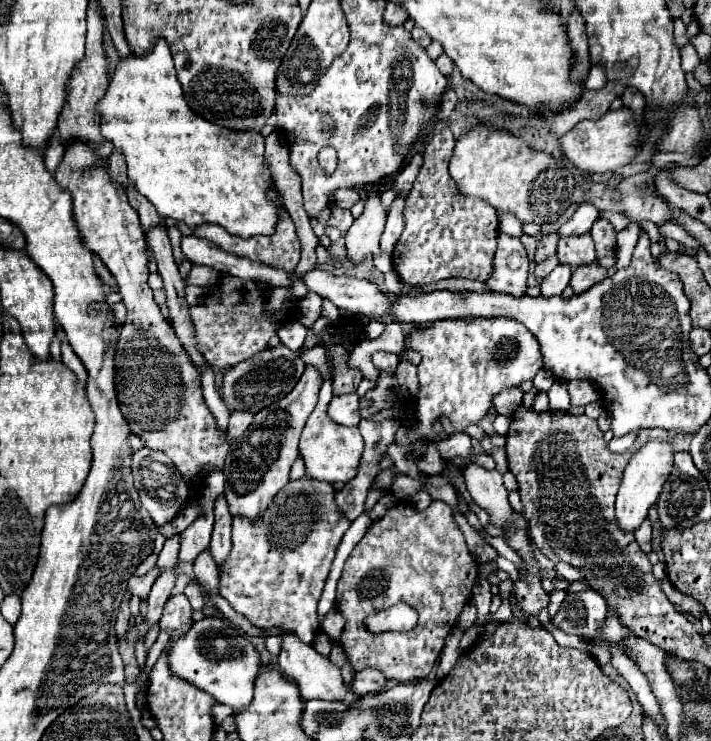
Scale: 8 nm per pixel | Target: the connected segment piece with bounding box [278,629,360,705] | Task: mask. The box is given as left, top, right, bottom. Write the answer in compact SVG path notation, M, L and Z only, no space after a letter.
M282 629L280 637L282 637L282 649L280 649L280 655L278 655L280 671L298 685L304 701L326 699L326 701L344 701L346 705L350 705L360 697L350 687L344 685L340 671L330 663L330 659L316 653L316 649L312 645L306 645L304 641L300 641L300 637L296 633L290 633L288 629Z

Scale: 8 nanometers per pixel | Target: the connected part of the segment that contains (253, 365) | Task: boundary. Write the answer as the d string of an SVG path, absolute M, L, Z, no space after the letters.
M278 345L274 349L264 349L262 353L256 353L254 357L234 365L222 381L222 401L230 411L250 411L258 413L260 409L280 401L284 395L288 395L298 379L304 373L304 361L290 351L286 345Z

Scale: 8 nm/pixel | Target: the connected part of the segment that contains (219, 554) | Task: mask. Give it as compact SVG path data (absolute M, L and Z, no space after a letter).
M218 497L214 513L216 513L216 523L214 523L212 541L210 541L210 553L216 565L222 567L226 561L226 555L230 553L230 541L232 541L232 515L228 511L224 497Z

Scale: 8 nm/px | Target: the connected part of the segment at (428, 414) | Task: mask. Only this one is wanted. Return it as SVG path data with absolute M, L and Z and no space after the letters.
M444 319L436 321L428 329L414 327L408 333L408 349L422 355L418 365L418 395L404 405L406 413L412 413L414 429L428 443L438 445L450 435L436 433L434 423L440 417L448 417L454 433L464 431L494 407L494 397L512 387L520 387L524 381L532 381L542 369L542 353L536 337L514 319Z

